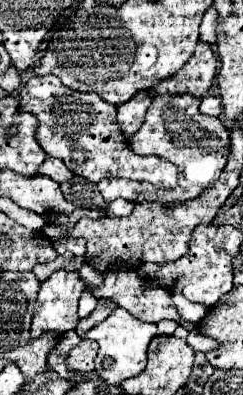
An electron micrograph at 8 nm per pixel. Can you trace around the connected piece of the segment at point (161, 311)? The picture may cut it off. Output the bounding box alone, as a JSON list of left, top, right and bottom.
[92,271,196,331]

